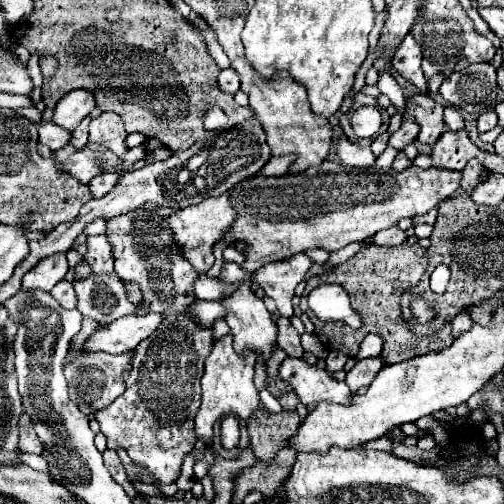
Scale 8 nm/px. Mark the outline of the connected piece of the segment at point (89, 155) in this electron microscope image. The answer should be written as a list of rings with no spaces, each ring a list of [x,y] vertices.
[[[92,142],[82,152],[76,152],[72,144],[66,144],[60,152],[54,152],[52,158],[58,162],[60,172],[74,176],[82,184],[88,184],[94,176],[98,176],[106,170],[114,172],[114,168],[122,162],[110,150],[106,150],[98,144],[92,144]]]

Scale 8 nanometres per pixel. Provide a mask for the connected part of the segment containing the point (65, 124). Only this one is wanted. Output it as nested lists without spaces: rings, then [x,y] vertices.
[[[72,90],[72,92],[64,94],[62,100],[56,104],[52,122],[58,124],[58,126],[62,126],[64,130],[72,132],[80,124],[80,120],[90,114],[90,110],[94,106],[96,106],[96,102],[94,102],[92,92]]]

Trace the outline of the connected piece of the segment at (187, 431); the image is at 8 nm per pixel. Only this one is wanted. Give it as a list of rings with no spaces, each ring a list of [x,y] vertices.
[[[142,208],[106,220],[106,236],[112,246],[118,278],[122,282],[136,282],[144,294],[144,300],[152,306],[152,312],[160,312],[166,316],[166,324],[162,330],[158,330],[156,334],[152,334],[136,346],[132,372],[126,376],[126,392],[118,396],[108,408],[98,410],[96,420],[100,424],[100,432],[108,440],[108,448],[124,448],[132,462],[146,468],[158,484],[172,484],[180,476],[184,456],[192,452],[196,444],[194,416],[200,408],[200,378],[204,374],[204,360],[212,350],[214,338],[212,330],[198,328],[186,316],[188,306],[196,300],[192,290],[198,274],[192,268],[192,264],[184,260],[180,250],[174,248],[176,244],[172,244],[172,238],[164,228],[166,224],[162,222],[162,216],[152,216],[148,210]]]

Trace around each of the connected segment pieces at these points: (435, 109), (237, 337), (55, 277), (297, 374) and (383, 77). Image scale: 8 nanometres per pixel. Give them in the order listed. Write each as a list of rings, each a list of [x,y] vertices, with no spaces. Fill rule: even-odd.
[[[416,94],[414,96],[414,110],[406,108],[408,112],[412,112],[412,116],[416,116],[418,124],[420,124],[420,134],[418,140],[422,144],[432,146],[444,132],[446,132],[446,124],[444,124],[444,106],[434,102],[430,96],[426,94]]]
[[[224,262],[220,280],[224,280],[224,282],[242,282],[242,286],[240,286],[232,296],[228,296],[226,300],[222,300],[224,308],[228,310],[226,322],[228,322],[228,326],[230,326],[232,338],[234,338],[234,350],[236,350],[238,354],[244,354],[244,356],[248,356],[248,354],[252,352],[256,358],[260,358],[260,362],[262,362],[264,368],[266,368],[266,362],[272,358],[272,352],[274,352],[274,348],[276,348],[276,344],[278,344],[278,342],[276,342],[276,332],[278,332],[278,328],[276,328],[276,322],[272,320],[272,314],[268,312],[268,308],[264,306],[264,302],[262,302],[258,296],[252,294],[250,282],[248,282],[248,280],[250,280],[250,274],[244,272],[244,270],[240,270],[238,264],[234,264],[234,262]]]
[[[64,252],[46,256],[36,264],[30,272],[24,274],[22,278],[22,288],[24,290],[46,290],[50,292],[68,272],[68,260]]]
[[[286,358],[280,364],[280,376],[292,384],[300,402],[306,406],[320,400],[338,402],[338,404],[352,402],[352,392],[344,380],[338,380],[326,370],[318,366],[310,366],[304,360]]]
[[[382,72],[380,74],[380,80],[378,80],[378,88],[384,96],[388,96],[390,104],[396,108],[396,114],[404,114],[404,104],[406,104],[406,98],[404,98],[404,92],[400,88],[400,84],[394,80],[392,74],[388,72]]]

